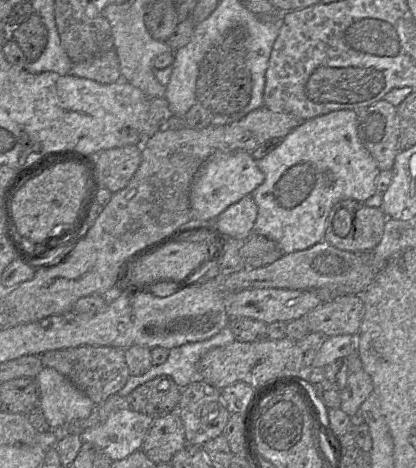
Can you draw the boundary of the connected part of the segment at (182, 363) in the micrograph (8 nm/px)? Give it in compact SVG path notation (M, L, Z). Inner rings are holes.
M226 326L209 339L187 343L169 349L167 360L160 365L152 365L143 375L130 375L126 384L117 394L126 397L139 385L158 376L166 375L173 379L181 389L194 382L203 381L198 371L198 362L211 349L229 345L235 341L231 328Z

